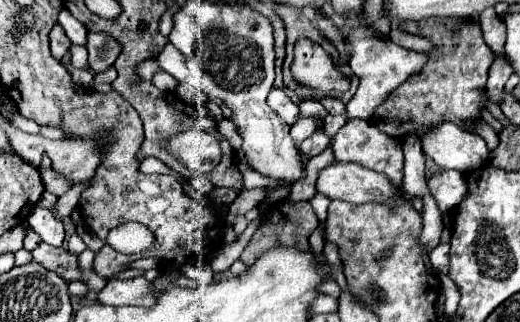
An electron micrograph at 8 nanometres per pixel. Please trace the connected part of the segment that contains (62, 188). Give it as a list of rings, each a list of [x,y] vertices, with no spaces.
[[[40,168],[40,172],[42,172],[42,182],[48,192],[52,192],[56,196],[62,196],[66,192],[66,184],[62,184],[62,180],[58,180],[58,176],[54,176],[54,168],[50,168],[50,170]]]

